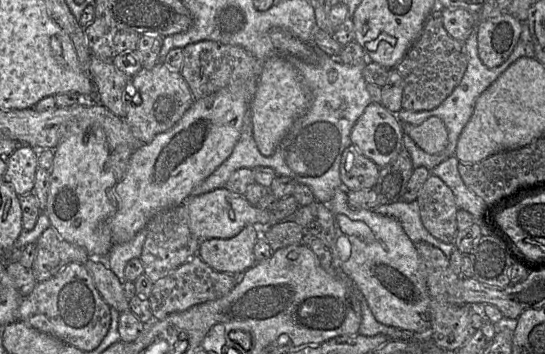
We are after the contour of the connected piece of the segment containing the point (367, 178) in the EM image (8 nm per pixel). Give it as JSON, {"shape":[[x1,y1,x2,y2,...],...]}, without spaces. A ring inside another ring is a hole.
{"shape":[[353,144,342,153,340,179,346,190,371,189,377,182,380,168]]}

